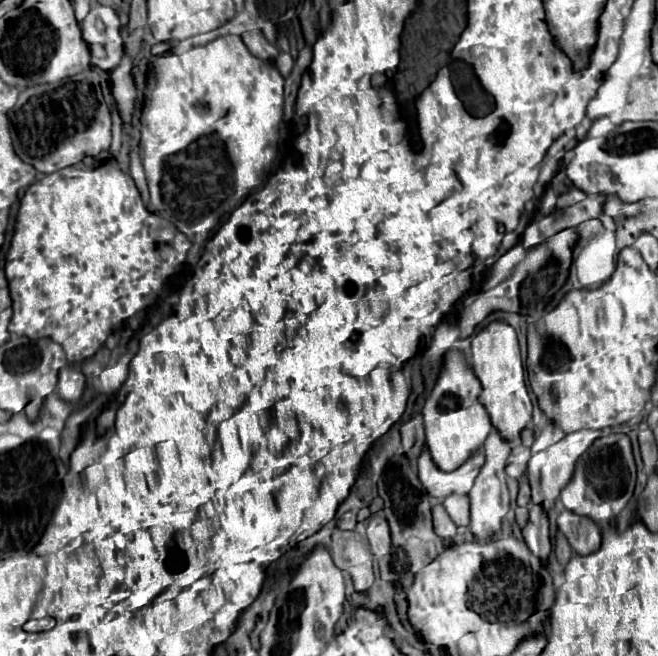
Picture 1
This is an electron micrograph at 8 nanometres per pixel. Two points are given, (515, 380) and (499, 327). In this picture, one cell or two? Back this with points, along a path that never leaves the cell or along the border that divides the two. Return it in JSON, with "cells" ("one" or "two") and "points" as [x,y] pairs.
{"cells":"one","points":[[517,374]]}

